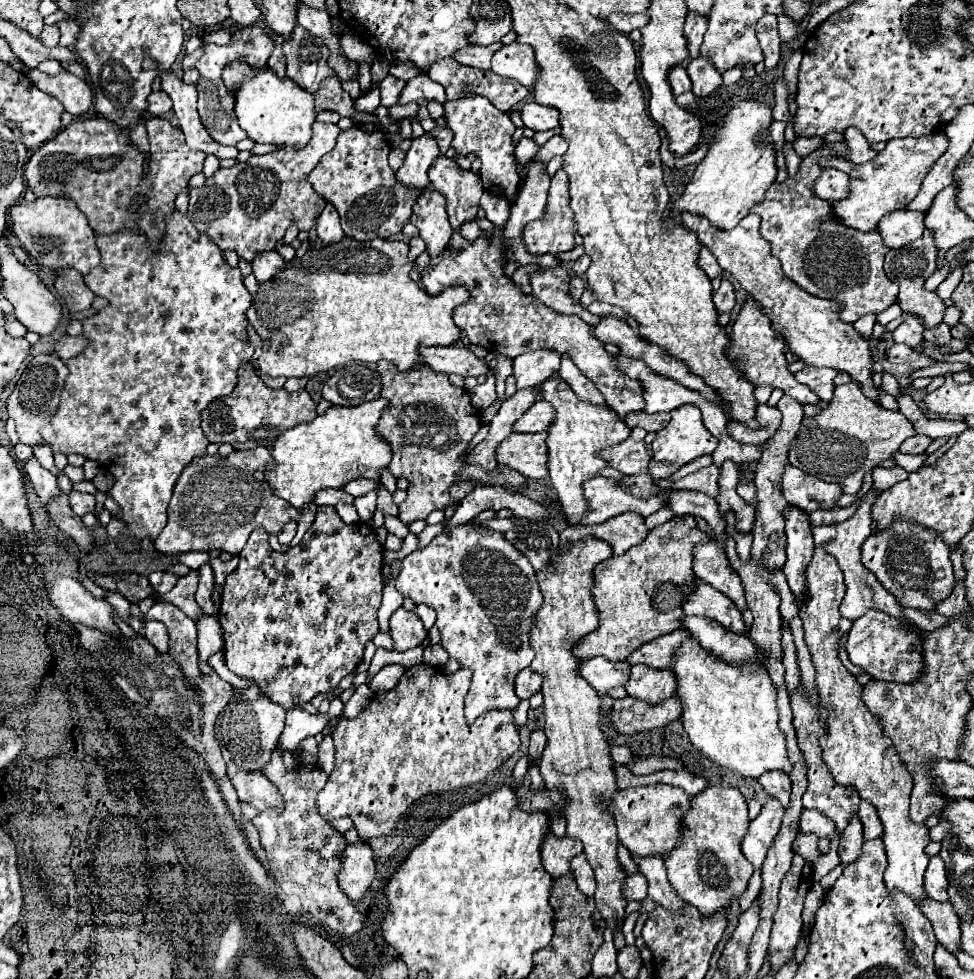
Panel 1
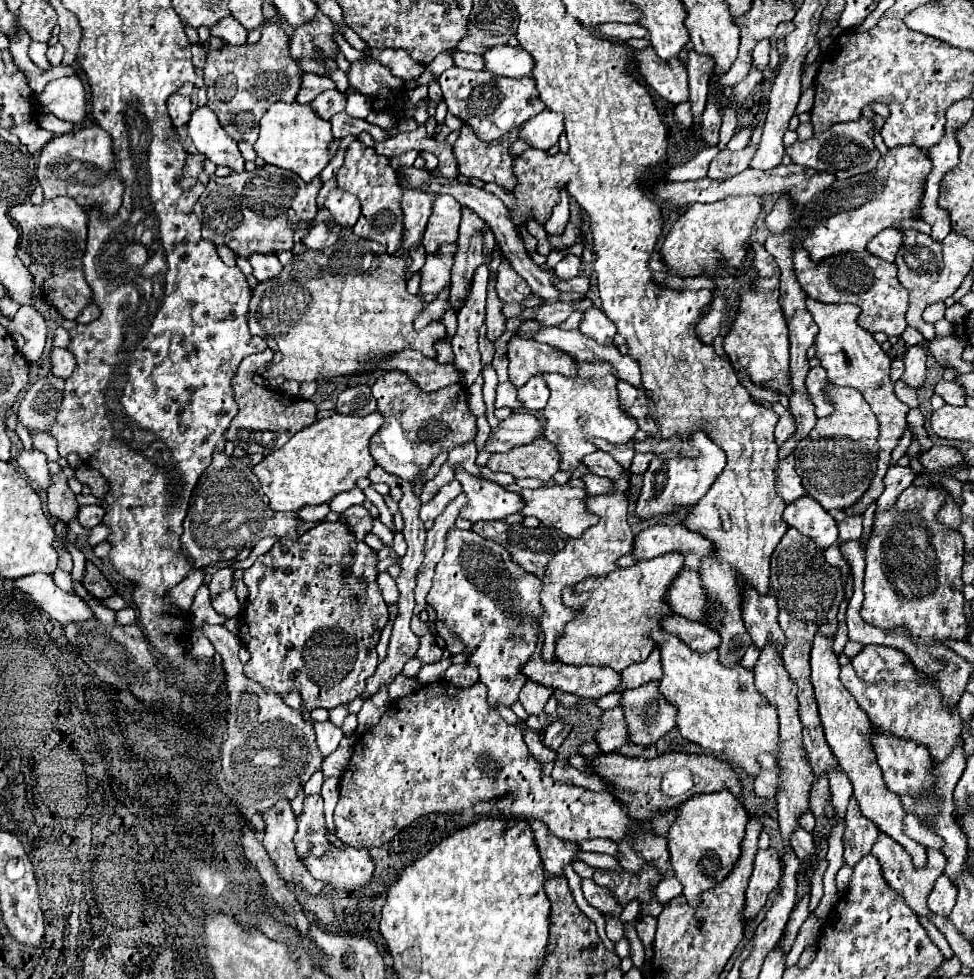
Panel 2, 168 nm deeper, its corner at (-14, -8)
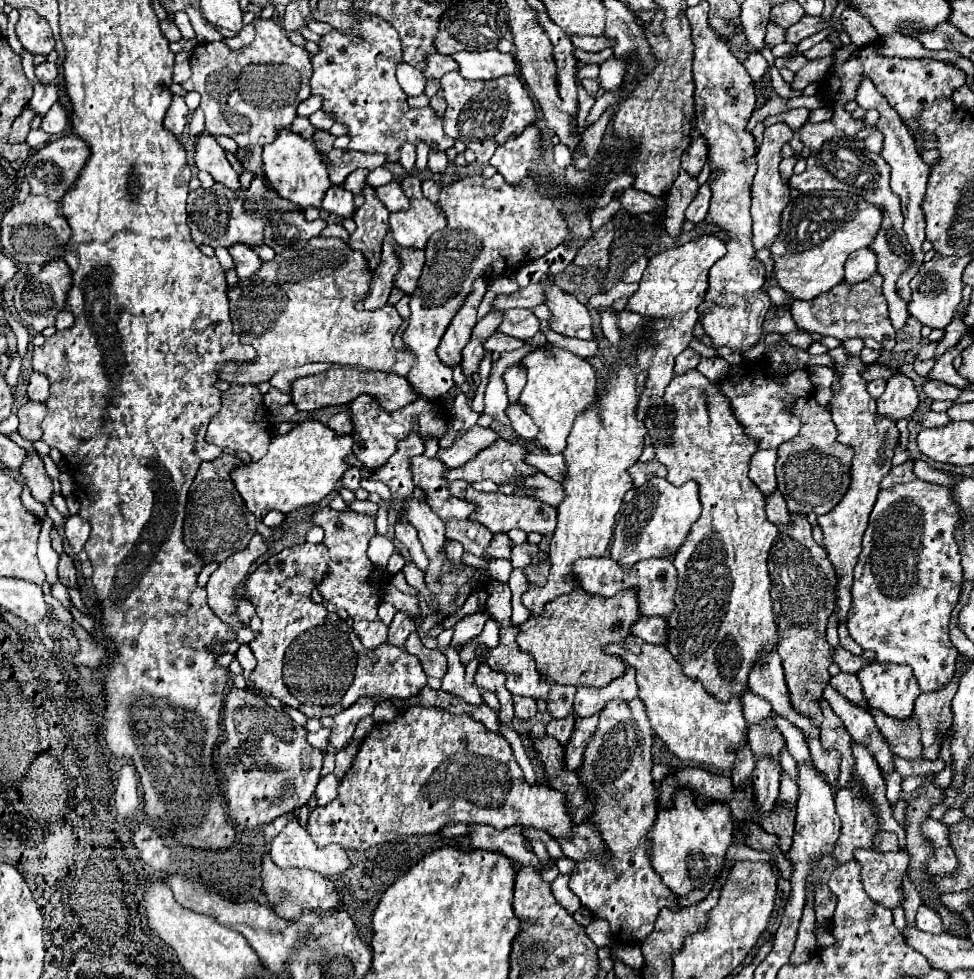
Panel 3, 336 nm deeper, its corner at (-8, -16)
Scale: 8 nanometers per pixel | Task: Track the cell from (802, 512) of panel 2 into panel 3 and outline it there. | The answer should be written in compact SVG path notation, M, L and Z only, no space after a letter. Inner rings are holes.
M774 492L772 496L766 496L768 506L766 506L766 516L774 524L792 524L792 512L786 506L786 500L780 492Z

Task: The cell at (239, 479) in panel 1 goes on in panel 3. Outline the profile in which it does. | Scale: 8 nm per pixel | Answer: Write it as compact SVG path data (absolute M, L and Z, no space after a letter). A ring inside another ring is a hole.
M222 454L216 460L202 462L198 474L188 492L186 520L184 520L184 544L196 552L204 564L218 562L222 564L228 556L240 552L248 546L248 540L256 534L256 516L244 508L242 496L232 484L230 472L242 464L240 458L232 454Z

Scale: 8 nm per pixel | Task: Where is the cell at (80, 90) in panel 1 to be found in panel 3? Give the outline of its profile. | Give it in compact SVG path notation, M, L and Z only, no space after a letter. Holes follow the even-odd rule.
M56 102L48 110L48 114L42 118L42 126L40 128L46 130L46 132L50 132L50 134L62 134L66 130L68 122L70 122L70 116L68 116L66 108L60 102Z

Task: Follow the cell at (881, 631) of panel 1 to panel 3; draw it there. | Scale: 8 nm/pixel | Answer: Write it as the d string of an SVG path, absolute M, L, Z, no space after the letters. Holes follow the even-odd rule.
M870 662L856 676L862 684L864 698L872 708L878 708L894 718L912 716L912 710L902 708L910 708L916 702L920 686L916 684L916 676L912 676L908 666ZM908 690L914 690L914 700Z

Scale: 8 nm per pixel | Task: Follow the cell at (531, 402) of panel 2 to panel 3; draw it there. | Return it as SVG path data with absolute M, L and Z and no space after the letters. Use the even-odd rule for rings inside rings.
M512 402L506 408L506 416L512 422L512 428L516 430L516 434L520 434L526 440L534 440L538 434L536 422L532 420L532 416L528 416L528 412L524 412L524 408L520 408L520 402Z

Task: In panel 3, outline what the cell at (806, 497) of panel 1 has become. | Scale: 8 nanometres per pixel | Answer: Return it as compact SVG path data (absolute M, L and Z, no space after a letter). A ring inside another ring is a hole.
M758 450L750 464L750 480L768 496L776 492L776 456L776 450Z

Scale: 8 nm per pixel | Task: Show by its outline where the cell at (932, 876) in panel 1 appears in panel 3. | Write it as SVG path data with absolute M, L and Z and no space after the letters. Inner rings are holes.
M922 904L922 906L918 908L916 928L922 930L922 932L930 932L930 934L940 934L940 932L944 932L940 914L938 914L932 906L926 906L926 904Z

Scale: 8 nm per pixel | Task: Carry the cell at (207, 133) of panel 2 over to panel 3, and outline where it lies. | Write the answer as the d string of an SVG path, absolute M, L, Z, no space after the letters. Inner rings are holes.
M204 132L206 136L200 140L200 136L196 136L194 142L194 162L198 166L198 170L206 170L214 176L216 182L222 182L228 188L240 188L240 180L238 174L232 170L230 162L226 160L226 152L224 148L218 144L218 140Z

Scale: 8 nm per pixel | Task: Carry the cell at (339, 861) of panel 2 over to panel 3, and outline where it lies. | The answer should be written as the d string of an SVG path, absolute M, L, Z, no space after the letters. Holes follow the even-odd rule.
M290 820L270 842L270 856L278 868L308 868L322 876L338 876L350 868L350 858L340 844L318 848L298 820Z

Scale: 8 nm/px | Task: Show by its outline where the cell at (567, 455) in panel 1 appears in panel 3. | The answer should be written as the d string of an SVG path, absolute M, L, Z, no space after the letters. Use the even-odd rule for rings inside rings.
M552 346L550 350L552 354L546 354L546 350L532 350L528 356L520 360L522 366L526 368L528 378L520 394L520 404L526 406L526 410L540 428L536 442L546 452L564 452L566 438L572 430L576 416L584 412L584 408L596 404L598 378L594 368L584 358L556 346Z

